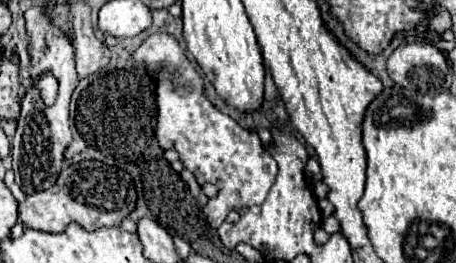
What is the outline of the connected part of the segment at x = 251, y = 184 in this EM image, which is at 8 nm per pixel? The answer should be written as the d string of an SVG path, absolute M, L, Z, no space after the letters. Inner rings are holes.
M166 33L152 35L134 53L134 59L138 63L146 63L150 75L154 75L158 81L156 103L160 115L156 125L156 137L160 147L176 149L184 167L196 175L200 185L210 181L220 187L218 197L210 199L204 205L204 213L210 225L220 227L220 221L224 221L234 207L260 205L266 199L270 187L274 185L278 173L276 161L268 155L268 151L264 151L262 141L256 133L242 129L236 121L220 113L204 97L204 81L184 57L178 41Z

